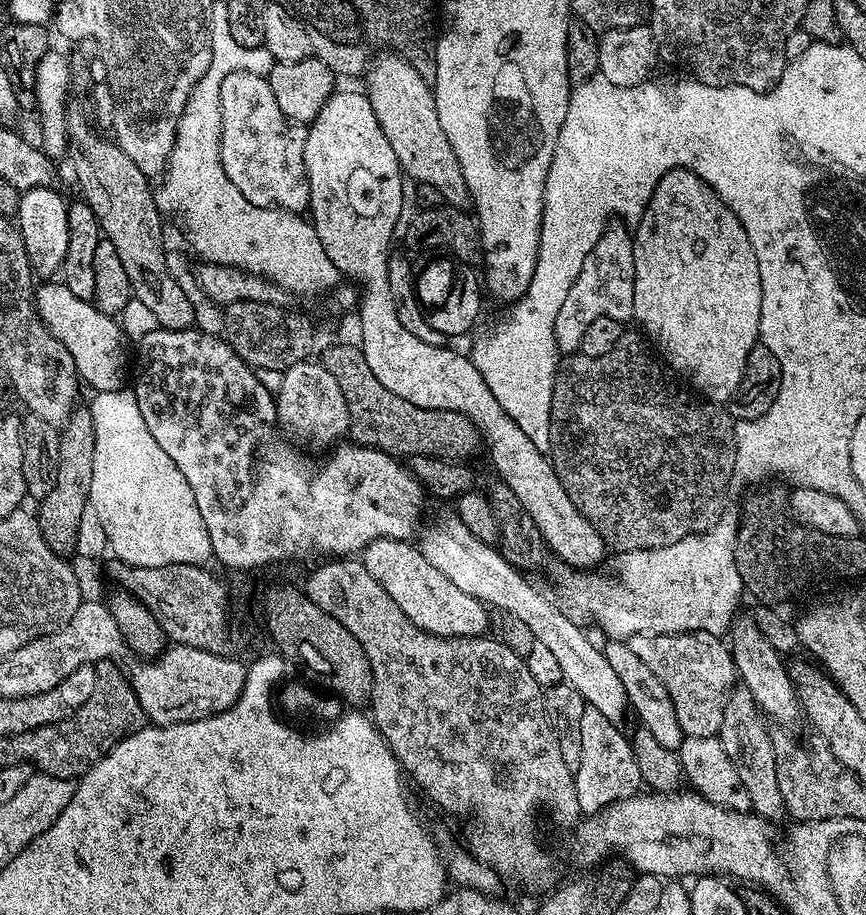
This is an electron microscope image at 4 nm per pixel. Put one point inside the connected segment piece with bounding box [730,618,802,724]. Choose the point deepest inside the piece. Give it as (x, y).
(758, 667)

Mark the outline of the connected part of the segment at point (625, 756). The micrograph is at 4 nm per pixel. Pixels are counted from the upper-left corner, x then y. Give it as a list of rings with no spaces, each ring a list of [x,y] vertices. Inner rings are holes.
[[[585,707],[580,723],[580,765],[575,765],[576,793],[581,813],[595,814],[601,812],[619,800],[625,800],[641,791],[642,781],[638,762],[632,753],[632,745],[627,735],[619,732],[617,725],[598,714],[598,710]]]

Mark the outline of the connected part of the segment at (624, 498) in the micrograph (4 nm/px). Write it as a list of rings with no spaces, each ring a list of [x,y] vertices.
[[[630,340],[614,346],[614,350],[610,350],[610,354],[601,356],[569,355],[565,359],[568,361],[565,364],[563,361],[557,367],[554,390],[552,391],[552,405],[550,406],[550,438],[552,439],[550,459],[558,482],[562,482],[562,490],[566,490],[566,494],[570,494],[570,502],[574,502],[578,514],[582,514],[582,518],[586,518],[586,522],[590,522],[590,526],[594,526],[594,530],[598,530],[605,545],[611,551],[613,548],[613,553],[616,554],[641,552],[655,548],[664,549],[674,542],[682,542],[682,538],[697,536],[721,523],[721,517],[726,512],[724,499],[728,496],[728,483],[734,480],[736,471],[736,426],[733,417],[721,405],[697,398],[691,391],[683,392],[678,385],[671,384],[668,381],[669,373],[662,367],[661,361],[651,351],[648,353],[638,341]]]

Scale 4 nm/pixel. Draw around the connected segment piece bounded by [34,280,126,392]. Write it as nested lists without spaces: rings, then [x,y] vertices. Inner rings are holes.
[[[48,280],[35,289],[36,311],[48,332],[70,351],[74,358],[77,375],[81,381],[96,392],[121,389],[126,378],[124,343],[126,337],[119,323],[111,316],[102,314],[91,301],[80,299],[67,290],[64,283]],[[56,281],[56,282],[54,282]]]

